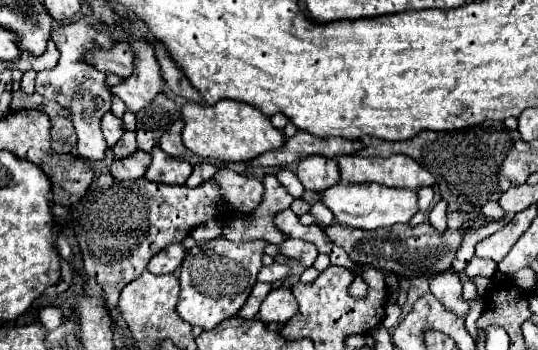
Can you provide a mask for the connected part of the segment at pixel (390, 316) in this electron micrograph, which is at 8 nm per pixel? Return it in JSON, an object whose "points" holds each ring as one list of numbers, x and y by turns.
{"points":[[397,304,387,305,385,316,381,324,387,329,396,326,400,314,401,308]]}

